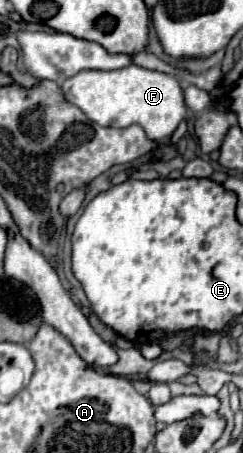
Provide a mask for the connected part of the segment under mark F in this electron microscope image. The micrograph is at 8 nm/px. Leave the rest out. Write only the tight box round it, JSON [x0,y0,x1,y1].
[63,65,187,139]

